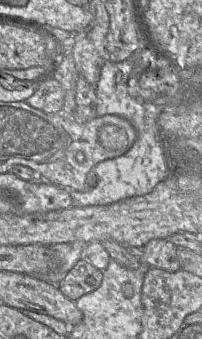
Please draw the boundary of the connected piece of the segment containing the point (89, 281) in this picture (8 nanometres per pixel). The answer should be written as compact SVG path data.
M80 259L59 283L59 289L66 297L75 301L98 289L102 279L103 271L88 260Z

